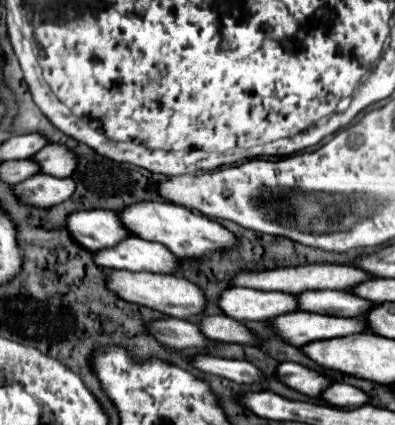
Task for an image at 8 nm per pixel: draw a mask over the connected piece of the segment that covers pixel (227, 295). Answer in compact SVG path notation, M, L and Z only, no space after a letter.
M234 286L222 292L220 308L226 316L246 322L246 320L274 320L282 314L298 312L298 296L286 292L266 292Z

